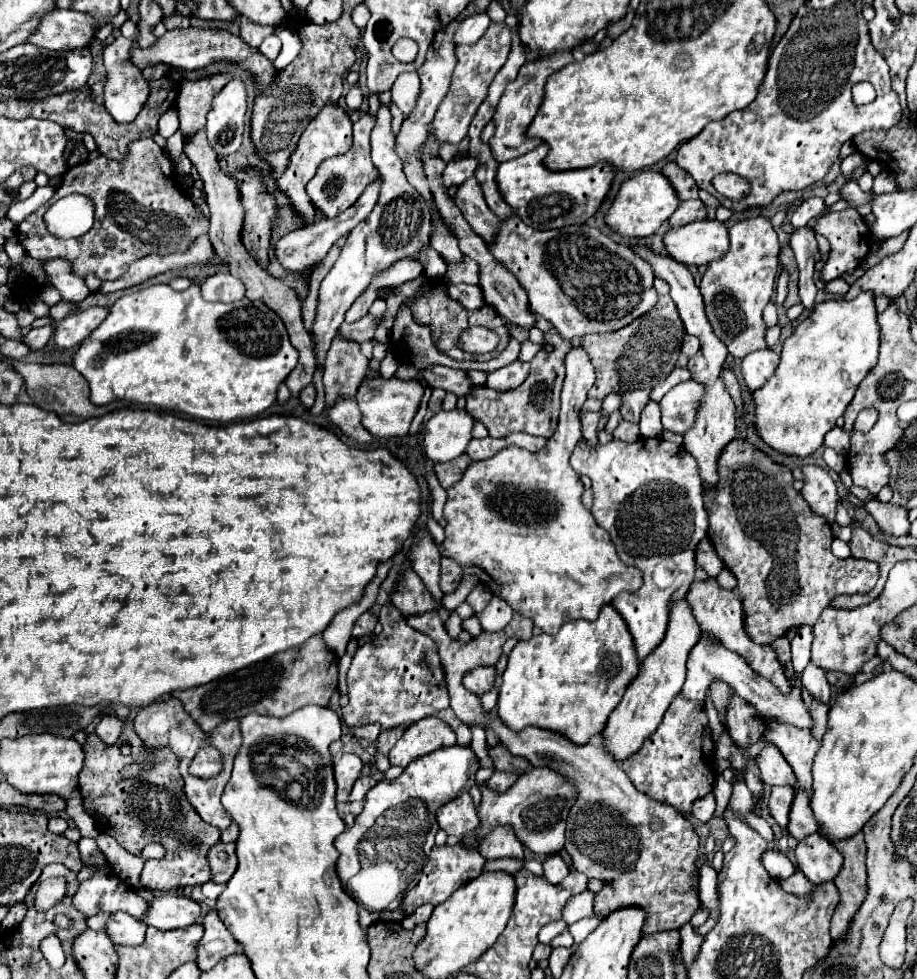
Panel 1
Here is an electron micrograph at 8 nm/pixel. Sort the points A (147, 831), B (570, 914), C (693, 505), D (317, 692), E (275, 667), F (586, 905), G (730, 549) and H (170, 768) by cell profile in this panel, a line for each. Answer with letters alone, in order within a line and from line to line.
A H
B F
C
D E
G

